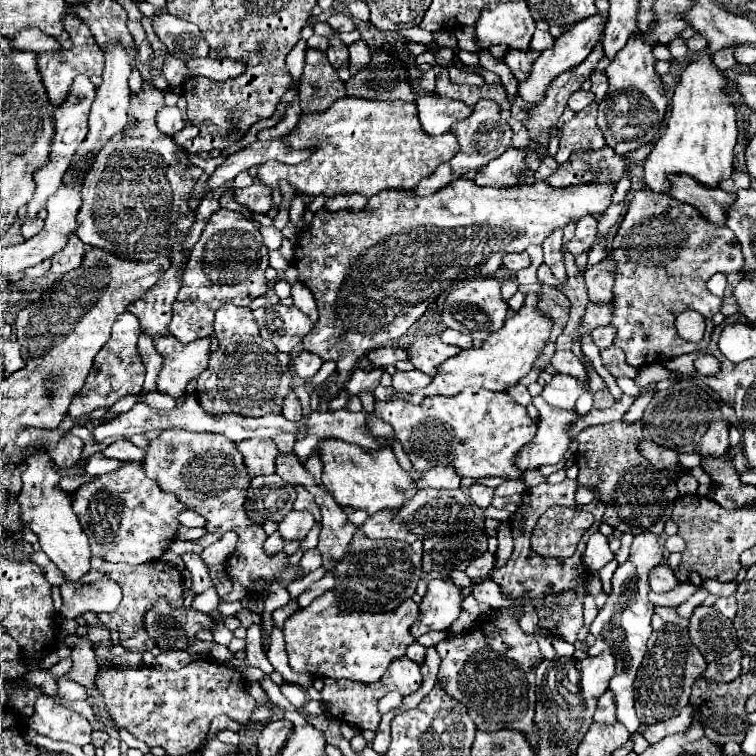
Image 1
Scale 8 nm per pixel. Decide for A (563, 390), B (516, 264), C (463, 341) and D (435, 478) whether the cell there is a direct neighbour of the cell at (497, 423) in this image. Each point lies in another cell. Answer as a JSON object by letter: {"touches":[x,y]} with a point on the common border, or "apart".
{"A":"apart","B":"apart","C":"apart","D":{"touches":[446,465]}}

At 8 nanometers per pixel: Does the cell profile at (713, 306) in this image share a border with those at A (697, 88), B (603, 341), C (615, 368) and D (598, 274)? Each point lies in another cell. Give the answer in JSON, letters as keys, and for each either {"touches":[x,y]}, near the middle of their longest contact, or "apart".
{"A":{"touches":[655,191]},"B":{"touches":[614,332]},"C":{"touches":[621,350]},"D":{"touches":[611,276]}}

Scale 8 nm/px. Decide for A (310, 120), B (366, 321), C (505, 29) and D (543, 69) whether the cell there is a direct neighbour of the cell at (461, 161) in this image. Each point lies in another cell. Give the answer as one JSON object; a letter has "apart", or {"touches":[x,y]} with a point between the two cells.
{"A":{"touches":[442,162]},"B":{"touches":[436,190]},"C":"apart","D":"apart"}

